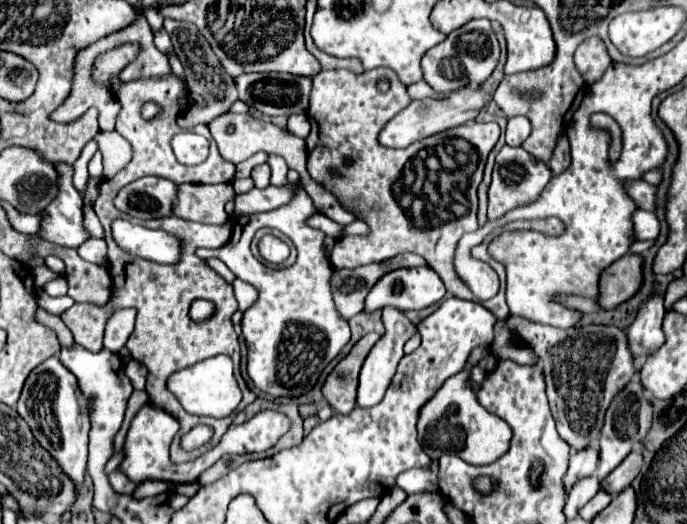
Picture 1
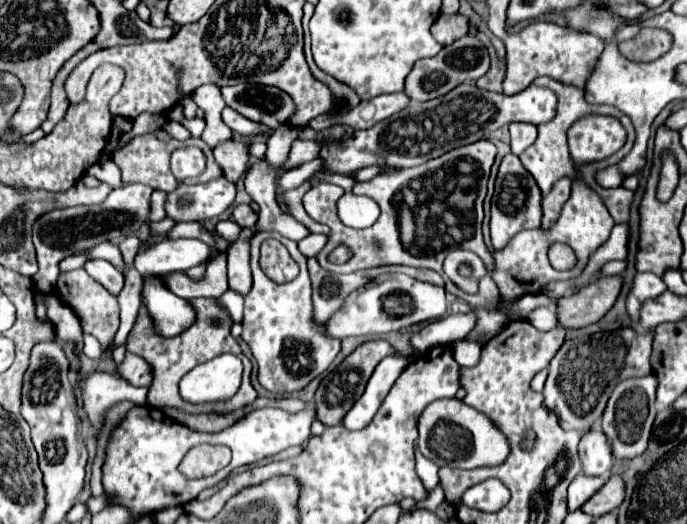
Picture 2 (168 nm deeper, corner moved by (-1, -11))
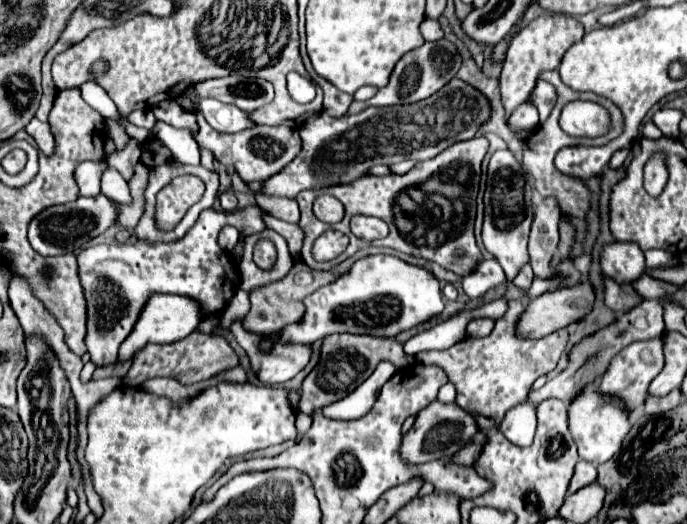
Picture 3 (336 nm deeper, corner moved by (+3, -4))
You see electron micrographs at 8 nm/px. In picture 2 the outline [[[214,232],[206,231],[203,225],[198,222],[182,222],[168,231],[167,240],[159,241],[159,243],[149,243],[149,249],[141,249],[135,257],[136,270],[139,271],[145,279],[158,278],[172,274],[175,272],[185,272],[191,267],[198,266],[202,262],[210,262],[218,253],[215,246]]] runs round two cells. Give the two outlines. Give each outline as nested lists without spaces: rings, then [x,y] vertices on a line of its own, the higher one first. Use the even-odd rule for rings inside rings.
[[[182,222],[176,223],[176,225],[168,231],[167,240],[176,239],[197,239],[206,243],[210,248],[210,256],[216,257],[218,253],[215,246],[214,232],[206,231],[203,229],[203,225],[198,222]]]
[[[197,239],[163,240],[149,243],[135,257],[136,270],[145,279],[185,272],[202,262],[210,262],[210,248]]]

